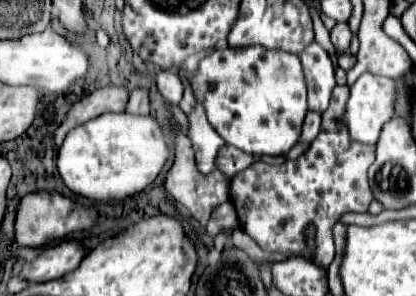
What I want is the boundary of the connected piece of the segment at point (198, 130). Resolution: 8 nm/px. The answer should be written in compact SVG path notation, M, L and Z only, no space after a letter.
M196 101L194 111L188 115L186 133L194 149L198 171L202 175L210 175L212 171L216 171L216 157L218 157L220 147L226 145L226 141L222 141L222 137L218 137L216 129L210 125L200 101Z

